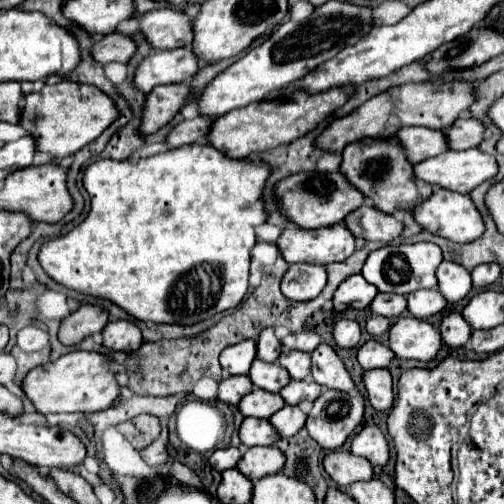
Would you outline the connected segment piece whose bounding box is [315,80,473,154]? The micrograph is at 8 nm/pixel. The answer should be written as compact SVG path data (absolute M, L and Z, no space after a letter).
M425 82L425 84L405 84L399 88L391 88L365 104L353 110L349 116L335 118L315 140L315 146L323 152L341 154L343 148L351 142L363 138L389 138L403 126L423 126L431 130L449 128L459 112L467 110L473 102L473 86L467 82Z

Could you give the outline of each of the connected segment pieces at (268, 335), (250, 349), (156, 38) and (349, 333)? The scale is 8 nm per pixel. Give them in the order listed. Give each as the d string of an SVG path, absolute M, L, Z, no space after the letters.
M265 328L257 338L257 358L263 362L277 362L281 352L281 342L275 338L273 328Z
M243 340L235 346L229 346L221 352L219 356L221 368L229 376L239 376L239 374L249 374L251 362L255 360L255 340Z
M173 8L153 10L137 18L139 34L155 50L173 50L189 46L193 40L191 18Z
M339 320L333 328L333 338L339 348L355 348L361 338L361 328L353 320Z

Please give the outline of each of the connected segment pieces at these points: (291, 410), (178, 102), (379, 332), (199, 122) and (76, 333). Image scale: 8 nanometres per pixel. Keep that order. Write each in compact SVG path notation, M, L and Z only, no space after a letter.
M285 406L279 412L275 412L275 416L271 416L269 422L275 426L281 438L287 438L297 434L305 426L305 418L307 414L303 414L297 406Z
M167 84L167 86L155 86L143 104L143 114L141 114L141 124L139 132L143 136L157 132L163 128L183 106L183 102L189 96L189 86L187 84Z
M371 316L371 318L367 320L367 324L365 324L365 330L367 330L371 336L375 336L375 338L385 336L387 330L389 330L389 318L385 318L385 316Z
M197 116L193 120L183 120L167 134L165 144L169 150L181 148L187 144L199 144L205 138L205 134L209 132L209 126L211 126L211 120L207 120L203 116Z
M83 304L79 310L63 318L61 328L59 328L59 342L65 346L79 344L83 338L101 332L107 322L109 322L107 312L103 308Z

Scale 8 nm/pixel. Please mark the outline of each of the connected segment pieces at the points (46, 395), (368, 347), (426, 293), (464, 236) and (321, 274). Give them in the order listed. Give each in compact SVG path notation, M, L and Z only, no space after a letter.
M69 352L55 362L33 368L21 382L25 398L35 406L39 414L53 412L81 412L91 414L97 410L107 410L119 396L121 386L115 374L105 368L109 360L97 352Z
M369 340L365 342L359 352L357 352L357 362L361 364L363 370L371 368L387 368L389 362L393 360L393 352L389 350L387 344L379 340Z
M419 290L419 292L411 292L411 296L407 296L407 310L411 316L415 316L419 320L425 320L425 318L441 312L445 306L447 306L447 302L439 294L439 290Z
M435 188L433 194L425 202L415 206L413 208L413 218L423 230L427 230L431 234L437 234L441 238L447 238L451 242L457 242L457 244L471 242L471 240L479 238L485 230L483 220L479 216L479 212L475 210L469 196L459 194L459 192L451 192L451 190L443 190L443 188Z
M291 264L281 280L281 292L285 298L295 302L313 300L327 284L325 266Z

